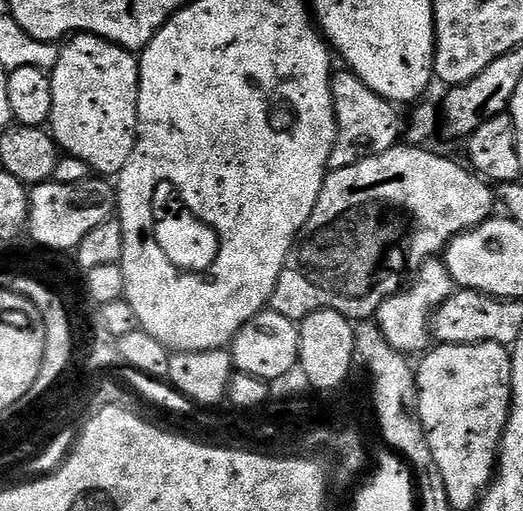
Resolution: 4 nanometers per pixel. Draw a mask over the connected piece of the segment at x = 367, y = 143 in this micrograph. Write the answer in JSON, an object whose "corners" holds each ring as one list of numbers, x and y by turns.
{"corners":[[344,67,341,70,341,73,339,70,332,74,332,98,334,99,334,115,336,116,336,145,332,149,332,154,328,160,329,170,350,167,362,159,382,155,382,151,393,149,402,137,402,117,400,121,399,115,396,114,398,112,397,106,393,102,382,99,382,95,370,91,370,87,366,87,366,83,362,83,362,79,358,79,358,75,354,75,351,69]]}

